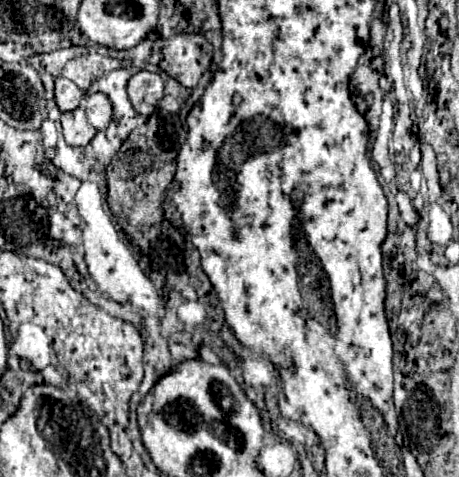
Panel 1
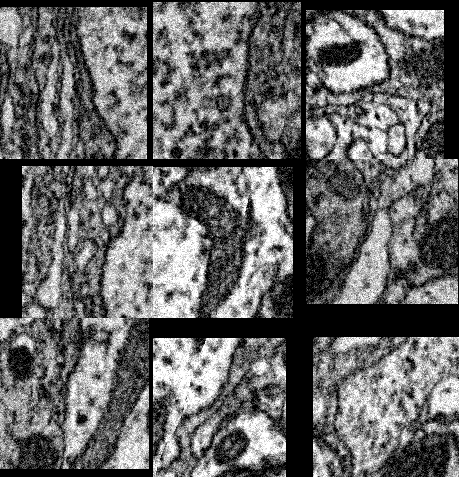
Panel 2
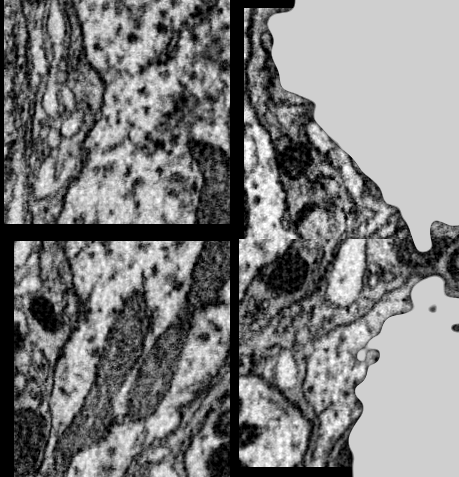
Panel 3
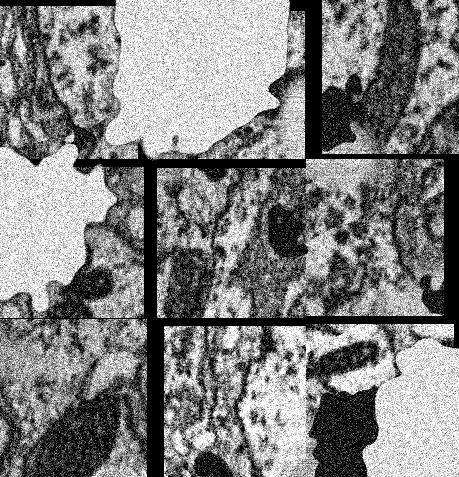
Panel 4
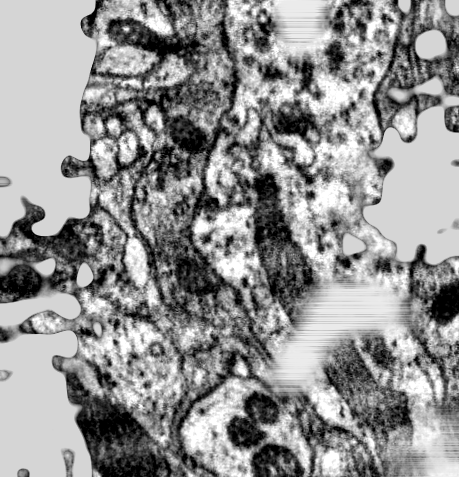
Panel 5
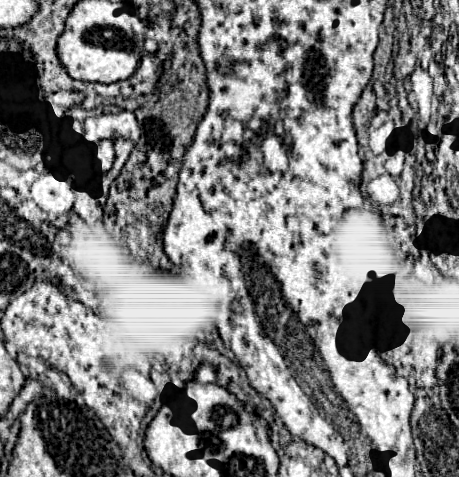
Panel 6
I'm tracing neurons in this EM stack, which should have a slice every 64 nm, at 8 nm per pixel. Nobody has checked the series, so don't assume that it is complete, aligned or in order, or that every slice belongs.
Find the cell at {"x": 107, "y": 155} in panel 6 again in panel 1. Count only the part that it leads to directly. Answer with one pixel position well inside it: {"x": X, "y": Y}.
{"x": 98, "y": 110}

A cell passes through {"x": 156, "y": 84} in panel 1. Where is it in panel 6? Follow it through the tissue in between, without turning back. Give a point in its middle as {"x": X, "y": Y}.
{"x": 104, "y": 127}

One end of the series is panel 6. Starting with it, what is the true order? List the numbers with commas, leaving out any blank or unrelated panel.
6, 5, 4, 3, 2, 1

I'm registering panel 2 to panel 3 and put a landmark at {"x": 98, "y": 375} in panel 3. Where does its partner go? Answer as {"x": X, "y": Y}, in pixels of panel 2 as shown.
{"x": 111, "y": 401}

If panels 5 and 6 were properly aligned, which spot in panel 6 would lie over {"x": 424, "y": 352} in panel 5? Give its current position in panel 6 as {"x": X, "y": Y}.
{"x": 396, "y": 366}

